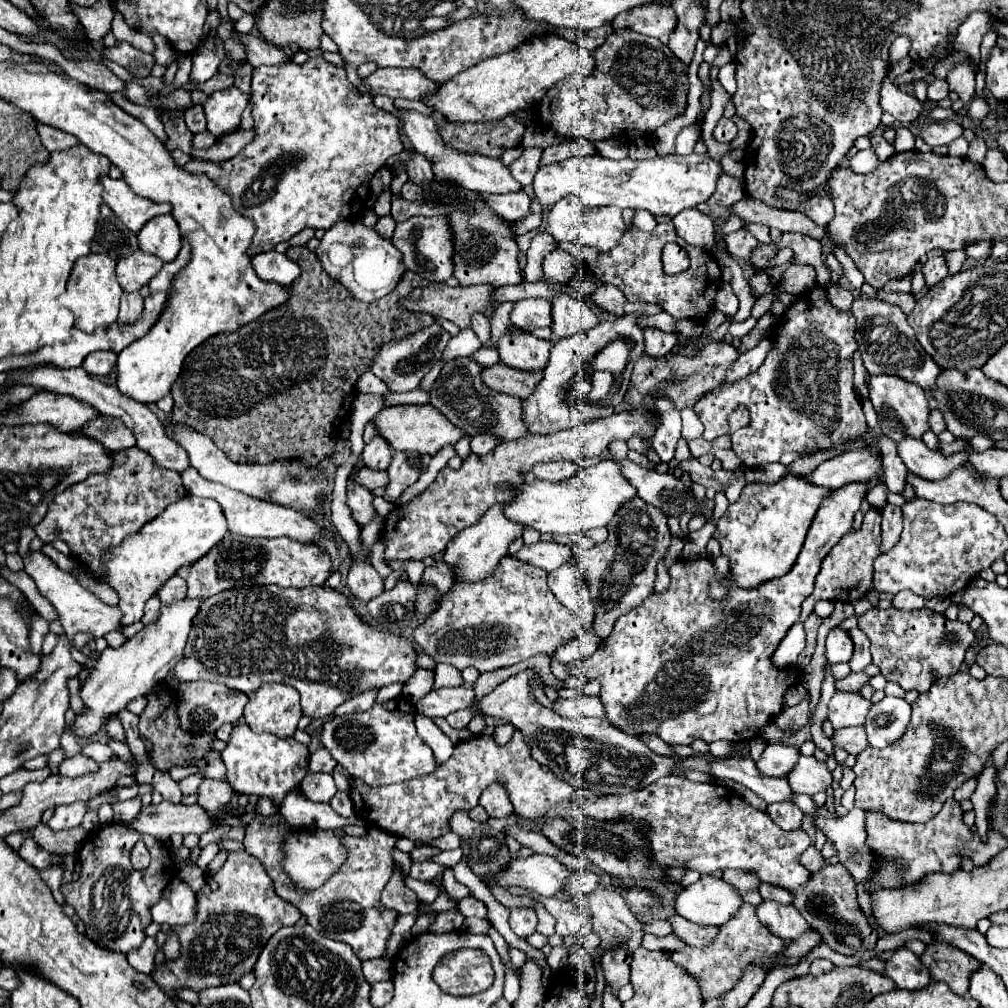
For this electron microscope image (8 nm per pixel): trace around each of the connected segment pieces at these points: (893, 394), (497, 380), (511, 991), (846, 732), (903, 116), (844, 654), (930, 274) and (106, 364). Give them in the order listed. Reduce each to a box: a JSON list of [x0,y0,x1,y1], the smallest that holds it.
[[869,375,929,443],[483,363,543,399],[503,963,519,1003],[833,727,869,755],[879,77,921,123],[825,629,855,663],[923,255,949,287],[83,351,117,375]]

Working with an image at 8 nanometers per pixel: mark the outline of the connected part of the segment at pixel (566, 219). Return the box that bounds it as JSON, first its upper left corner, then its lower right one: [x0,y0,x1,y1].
[547,197,625,253]

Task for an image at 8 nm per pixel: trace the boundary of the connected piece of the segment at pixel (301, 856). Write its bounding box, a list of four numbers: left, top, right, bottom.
[283,829,347,889]

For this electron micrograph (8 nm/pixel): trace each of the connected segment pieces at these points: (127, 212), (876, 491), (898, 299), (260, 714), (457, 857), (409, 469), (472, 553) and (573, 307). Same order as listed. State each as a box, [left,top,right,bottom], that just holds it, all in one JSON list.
[[101,177,171,233],[867,481,889,509],[877,291,915,315],[243,683,301,737],[433,848,461,869],[385,451,421,501],[443,503,525,581],[551,289,599,337]]

